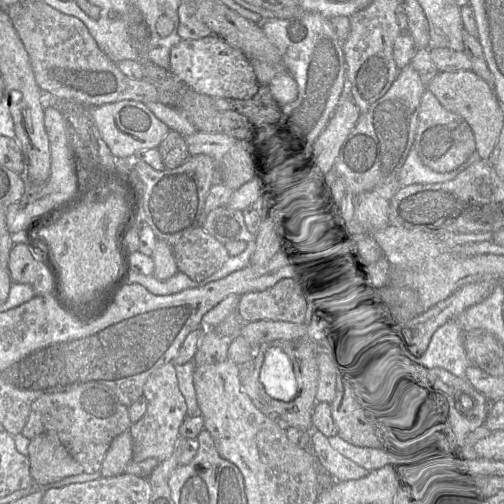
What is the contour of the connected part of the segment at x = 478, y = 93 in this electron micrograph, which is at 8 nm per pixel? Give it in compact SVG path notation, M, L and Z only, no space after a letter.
M472 70L438 72L428 83L429 90L437 100L449 111L461 116L470 126L475 151L482 160L489 160L503 127L503 114L500 102L487 83Z

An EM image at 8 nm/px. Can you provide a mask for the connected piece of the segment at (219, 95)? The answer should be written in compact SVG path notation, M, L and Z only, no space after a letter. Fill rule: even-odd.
M215 35L197 40L181 39L171 49L169 71L197 95L212 102L248 100L261 86L255 62Z

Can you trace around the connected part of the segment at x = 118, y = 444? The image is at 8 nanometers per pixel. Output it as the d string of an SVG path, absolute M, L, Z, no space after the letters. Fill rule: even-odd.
M126 430L112 440L100 469L102 477L125 473L126 466L132 461L132 454L133 440L130 431Z

